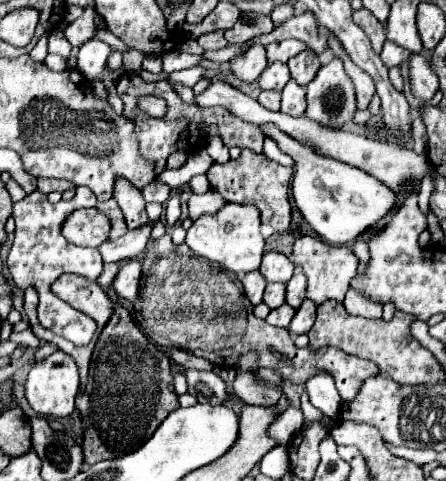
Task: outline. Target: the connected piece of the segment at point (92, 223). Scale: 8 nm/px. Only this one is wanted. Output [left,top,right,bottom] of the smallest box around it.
[62,208,110,246]

